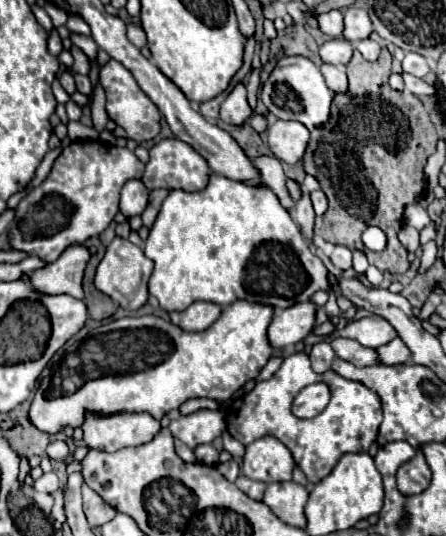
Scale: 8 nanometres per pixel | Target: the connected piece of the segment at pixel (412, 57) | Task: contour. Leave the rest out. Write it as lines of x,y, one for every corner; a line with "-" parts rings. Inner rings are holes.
407,53
403,59
403,71
411,73
415,77
425,77
429,73
429,65
427,59
419,53

